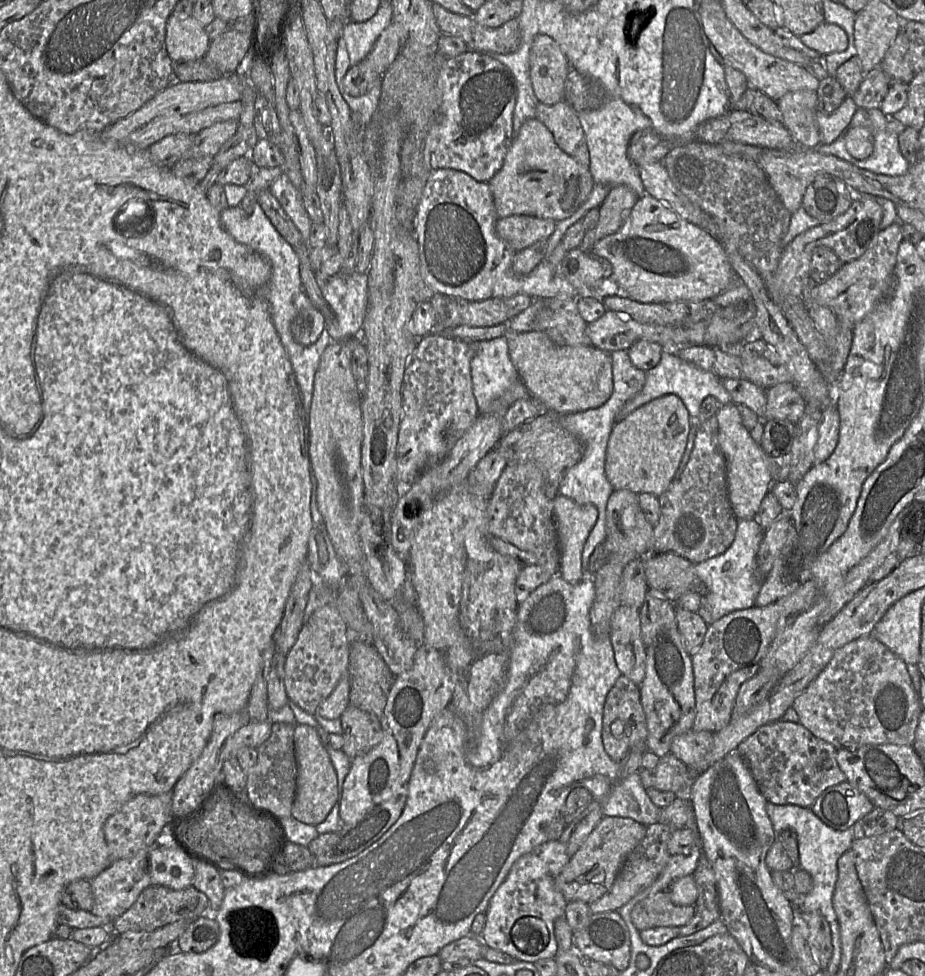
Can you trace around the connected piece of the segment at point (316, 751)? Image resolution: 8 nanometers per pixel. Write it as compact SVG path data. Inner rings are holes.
M305 724L295 726L294 751L298 772L291 816L300 822L316 826L326 819L333 806L339 802L336 772L327 748L315 728Z

